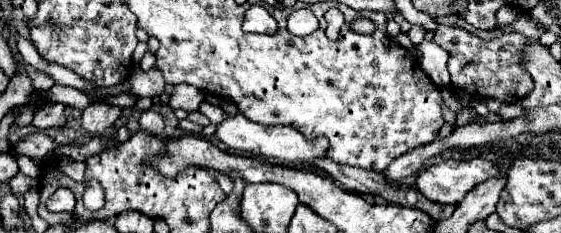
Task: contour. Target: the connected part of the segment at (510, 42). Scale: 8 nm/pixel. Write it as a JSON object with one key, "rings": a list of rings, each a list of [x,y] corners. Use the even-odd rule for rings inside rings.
{"rings":[[[439,25],[435,31],[435,43],[441,45],[449,53],[449,73],[451,85],[455,91],[465,91],[471,95],[483,95],[483,99],[499,99],[503,103],[521,101],[531,89],[531,75],[521,67],[523,61],[523,45],[527,45],[527,37],[521,33],[505,33],[499,39],[483,41],[473,33],[467,33],[459,27]]]}

